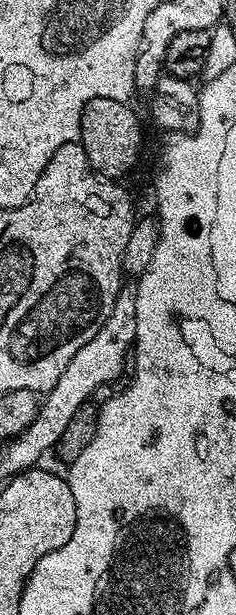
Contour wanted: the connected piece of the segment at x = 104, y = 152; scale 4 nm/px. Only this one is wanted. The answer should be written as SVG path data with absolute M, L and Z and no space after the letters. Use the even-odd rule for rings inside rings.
M98 97L82 109L79 142L87 162L95 172L111 180L122 180L137 163L143 147L143 129L138 115L128 102Z

